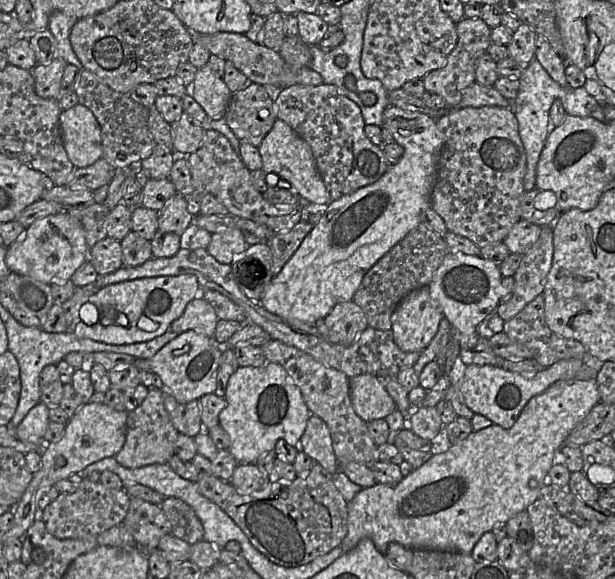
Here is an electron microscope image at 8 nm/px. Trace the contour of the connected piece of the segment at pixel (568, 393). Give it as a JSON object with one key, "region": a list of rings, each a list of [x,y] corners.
{"region":[[[559,380],[532,397],[509,429],[493,424],[473,431],[445,452],[433,454],[397,484],[363,488],[348,504],[347,534],[340,544],[343,554],[353,550],[363,538],[369,538],[382,554],[388,544],[396,542],[414,549],[470,555],[484,533],[491,532],[495,526],[504,526],[510,518],[539,498],[541,488],[548,483],[548,472],[558,459],[559,449],[567,436],[599,402],[596,380]]]}

